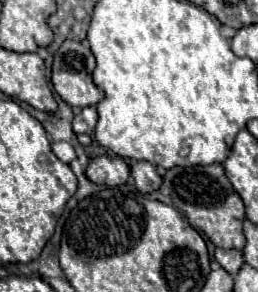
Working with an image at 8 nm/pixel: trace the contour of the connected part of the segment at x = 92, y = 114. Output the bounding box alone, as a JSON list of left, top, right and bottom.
[72,107,98,135]

